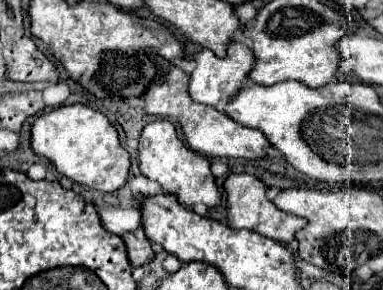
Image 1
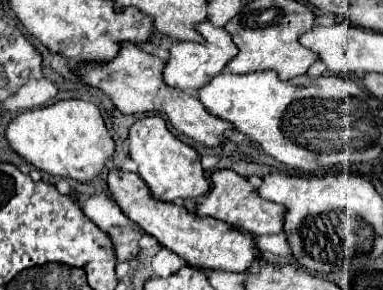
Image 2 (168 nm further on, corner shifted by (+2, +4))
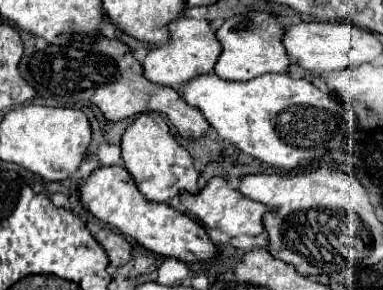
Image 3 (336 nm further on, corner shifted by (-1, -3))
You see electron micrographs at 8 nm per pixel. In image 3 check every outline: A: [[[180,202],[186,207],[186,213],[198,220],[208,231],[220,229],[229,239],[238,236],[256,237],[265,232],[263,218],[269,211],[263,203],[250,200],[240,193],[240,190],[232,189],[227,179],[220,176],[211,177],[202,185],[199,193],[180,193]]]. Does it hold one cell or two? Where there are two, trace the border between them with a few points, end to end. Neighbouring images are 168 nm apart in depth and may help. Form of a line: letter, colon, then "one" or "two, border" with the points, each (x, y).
A: one

